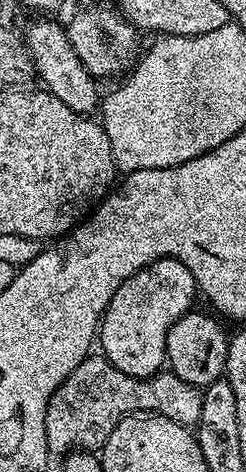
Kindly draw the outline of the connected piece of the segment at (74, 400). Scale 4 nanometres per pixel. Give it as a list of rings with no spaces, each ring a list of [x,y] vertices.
[[[89,355],[70,371],[64,382],[52,392],[46,407],[46,443],[49,454],[67,455],[73,451],[99,451],[110,431],[123,417],[155,415],[174,419],[174,423],[195,427],[200,424],[203,392],[197,386],[178,379],[170,371],[152,377],[131,377],[118,371],[103,355]]]

